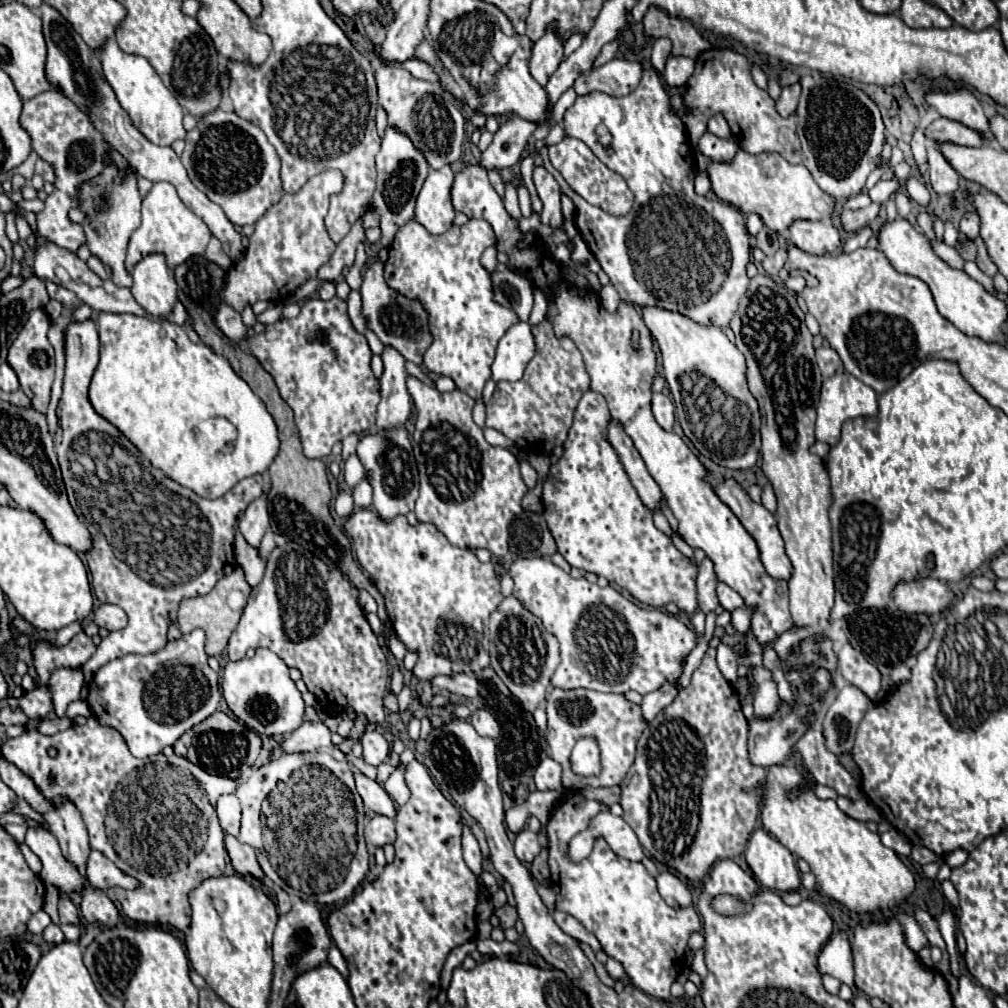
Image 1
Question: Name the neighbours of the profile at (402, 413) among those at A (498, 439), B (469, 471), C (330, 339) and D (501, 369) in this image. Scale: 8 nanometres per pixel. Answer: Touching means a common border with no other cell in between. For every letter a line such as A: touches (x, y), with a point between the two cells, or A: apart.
A: apart
B: touches (409, 392)
C: touches (378, 403)
D: apart

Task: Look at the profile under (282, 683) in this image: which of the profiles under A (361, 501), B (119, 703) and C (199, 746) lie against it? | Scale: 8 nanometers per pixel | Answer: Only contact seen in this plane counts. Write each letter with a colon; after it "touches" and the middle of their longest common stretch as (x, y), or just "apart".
A: apart
B: touches (219, 687)
C: touches (249, 726)

